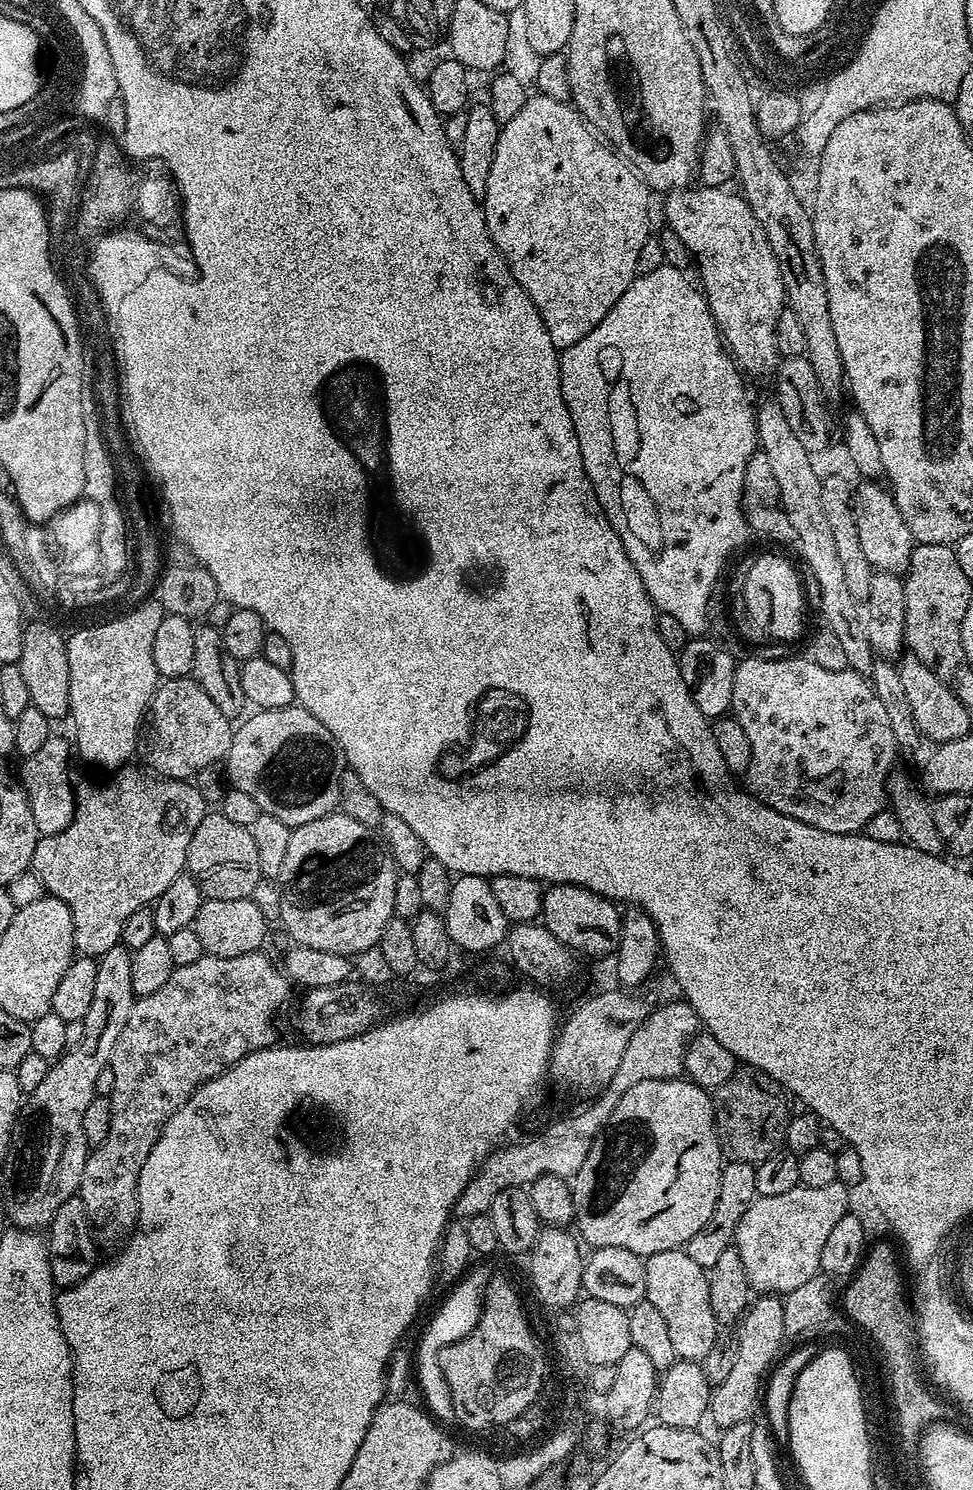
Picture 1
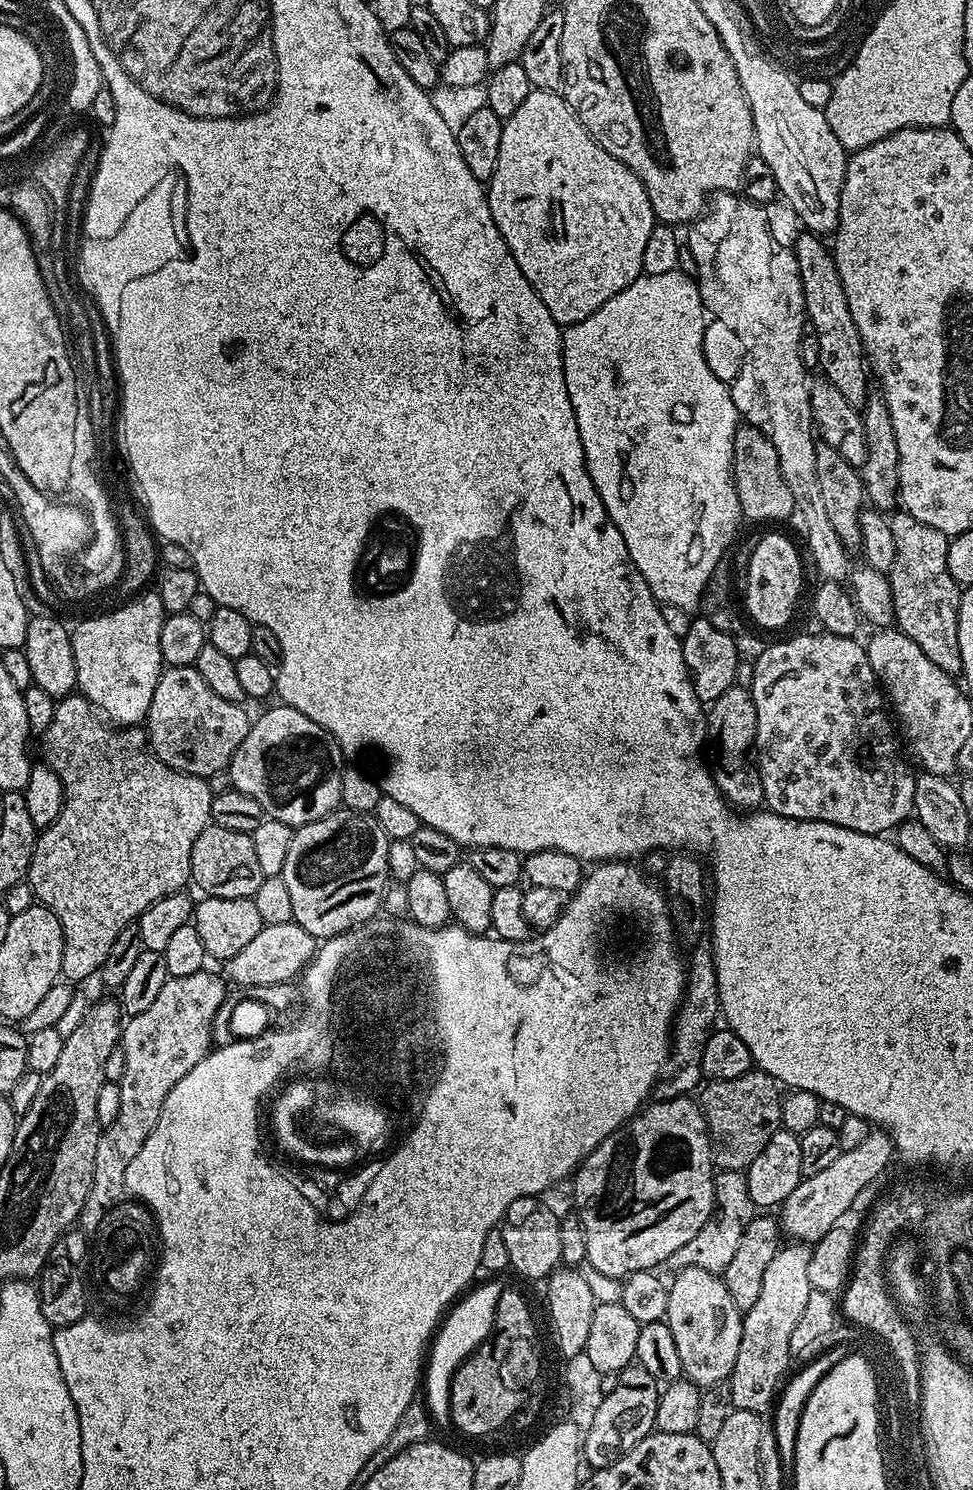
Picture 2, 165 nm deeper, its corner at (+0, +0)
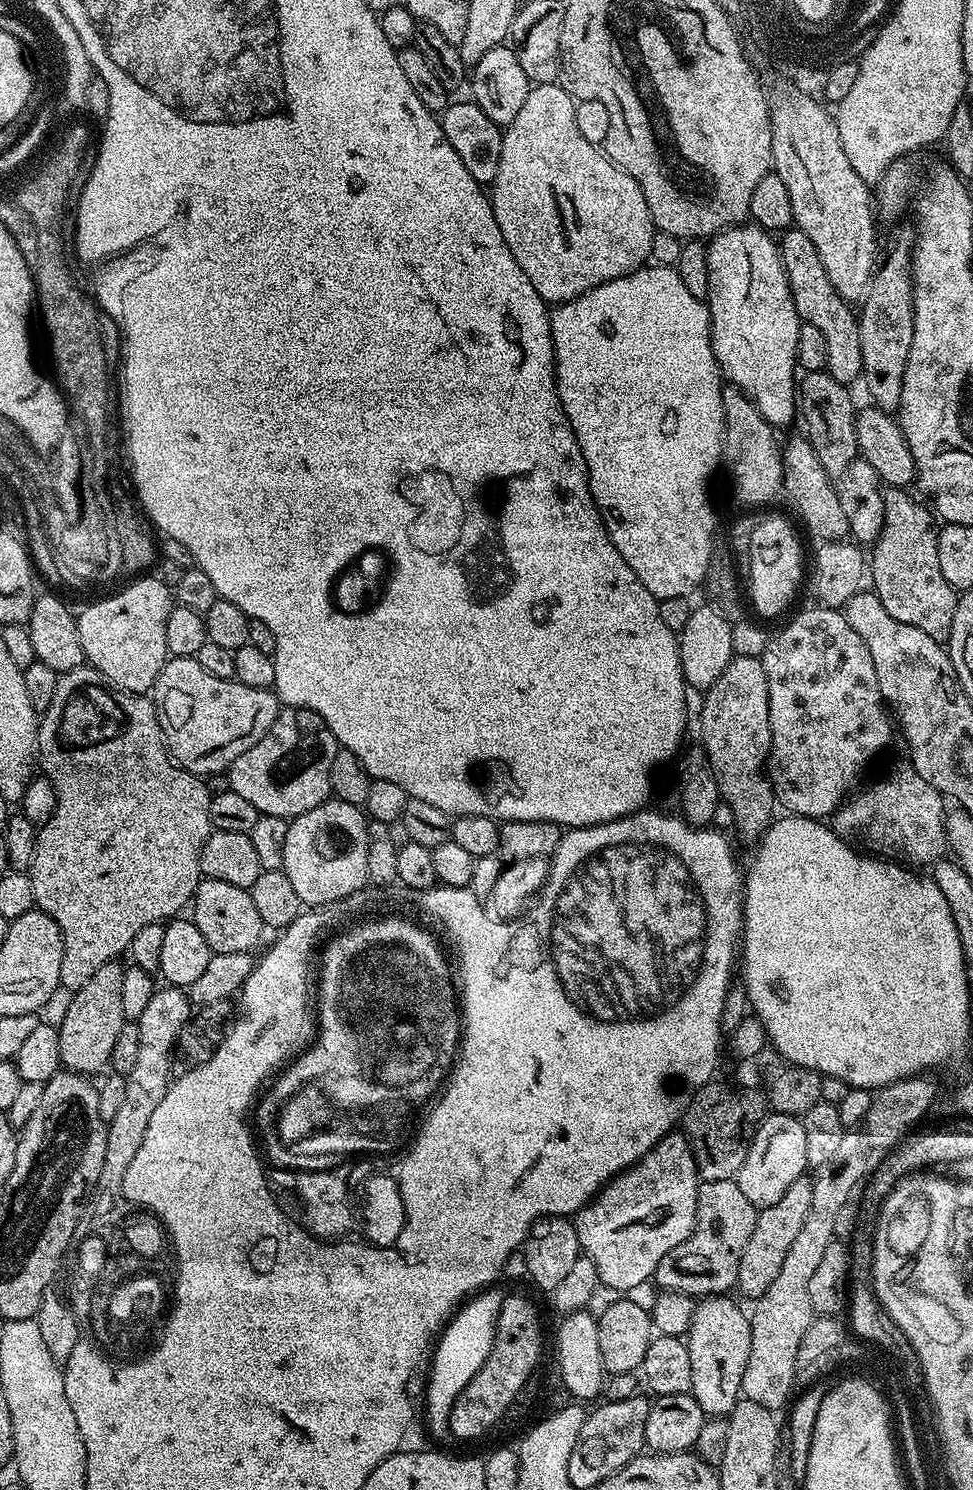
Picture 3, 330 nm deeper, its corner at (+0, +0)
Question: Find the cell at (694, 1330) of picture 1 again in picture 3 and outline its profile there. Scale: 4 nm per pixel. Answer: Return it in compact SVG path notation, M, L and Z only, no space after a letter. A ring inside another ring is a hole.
M722 1294L719 1296L705 1297L704 1299L701 1299L696 1304L696 1310L694 1315L692 1316L691 1326L686 1333L686 1343L688 1346L688 1353L690 1354L690 1370L692 1384L692 1391L690 1394L693 1397L695 1397L704 1414L712 1418L722 1418L728 1415L730 1412L732 1412L733 1406L736 1405L737 1401L740 1399L742 1394L741 1393L742 1376L745 1374L746 1361L750 1356L750 1343L752 1337L751 1319L749 1318L749 1315L746 1312L743 1313L740 1310L739 1306L736 1303L732 1302L730 1299L732 1298Z

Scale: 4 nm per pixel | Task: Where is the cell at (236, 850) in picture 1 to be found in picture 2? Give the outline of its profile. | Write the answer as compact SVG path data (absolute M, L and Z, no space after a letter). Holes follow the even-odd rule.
M209 822L198 834L194 842L194 850L190 854L192 874L191 883L201 888L205 897L214 898L250 898L262 886L264 875L258 866L258 858L254 855L254 842L251 835L238 830L226 830L226 826L218 826Z

